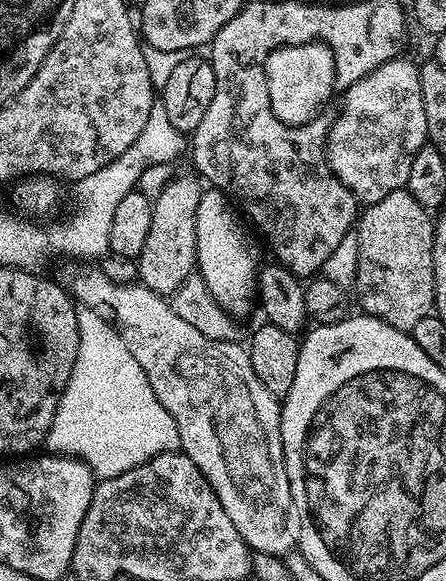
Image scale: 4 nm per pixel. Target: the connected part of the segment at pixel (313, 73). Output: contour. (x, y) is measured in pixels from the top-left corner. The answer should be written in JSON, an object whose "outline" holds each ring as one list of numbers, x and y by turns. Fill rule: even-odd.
{"outline":[[300,41,276,47,266,59,265,69,270,108,278,120,291,126,303,126,316,118,337,81,334,54,330,46,321,41]]}

